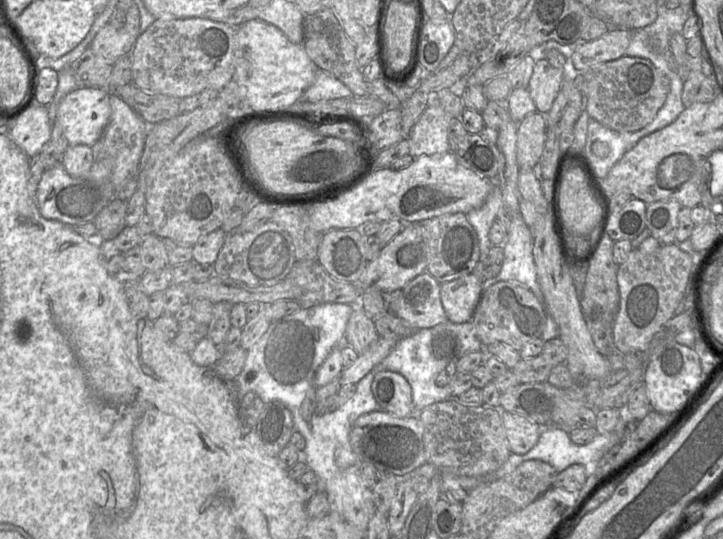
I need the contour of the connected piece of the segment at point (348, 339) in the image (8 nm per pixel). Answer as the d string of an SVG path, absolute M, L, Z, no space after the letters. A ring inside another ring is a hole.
M357 305L351 314L345 331L344 344L351 346L357 356L364 353L379 338L373 319Z

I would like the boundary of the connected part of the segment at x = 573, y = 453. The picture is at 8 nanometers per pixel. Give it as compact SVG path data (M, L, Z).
M625 406L619 408L620 419L614 430L610 432L599 432L594 439L584 445L574 443L567 430L557 426L544 427L537 444L526 454L523 454L523 461L525 460L541 460L552 465L558 472L565 470L573 464L581 464L586 467L591 467L595 464L608 450L618 444L626 434L627 424L630 422L639 422L634 420Z

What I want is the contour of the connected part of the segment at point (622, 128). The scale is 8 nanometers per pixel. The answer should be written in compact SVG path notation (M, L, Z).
M622 56L619 59L590 67L581 73L587 87L587 107L590 118L619 132L635 132L648 125L664 105L670 81L650 60L639 57Z

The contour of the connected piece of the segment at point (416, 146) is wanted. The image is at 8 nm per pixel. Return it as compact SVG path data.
M430 104L407 138L410 155L419 157L449 152L448 131L451 119L439 104Z

